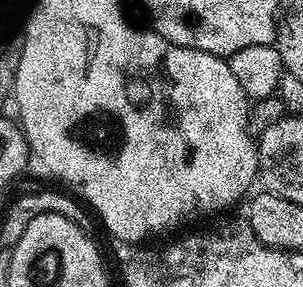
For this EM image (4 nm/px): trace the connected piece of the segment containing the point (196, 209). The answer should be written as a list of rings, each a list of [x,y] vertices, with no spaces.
[[[155,30],[151,35],[146,35],[146,39],[150,39],[150,143],[94,143],[94,139],[90,139],[90,143],[34,143],[34,135],[26,138],[26,146],[32,152],[33,158],[35,155],[60,182],[74,187],[72,191],[75,196],[83,195],[90,202],[89,210],[95,216],[98,214],[103,225],[116,238],[123,239],[126,243],[138,243],[149,235],[162,235],[189,219],[198,219],[201,215],[222,211],[225,207],[232,206],[258,179],[258,148],[255,136],[248,130],[252,103],[246,98],[244,89],[240,89],[240,81],[236,81],[236,73],[232,73],[229,62],[221,55],[204,53],[195,47],[176,45]]]

